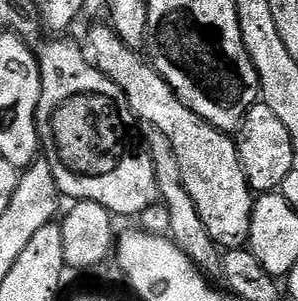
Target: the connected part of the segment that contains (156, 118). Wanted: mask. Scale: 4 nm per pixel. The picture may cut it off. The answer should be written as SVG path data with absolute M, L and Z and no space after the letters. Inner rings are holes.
M110 24L95 25L87 33L85 49L89 54L89 60L101 70L109 79L121 87L125 99L129 103L131 112L135 114L140 122L148 121L146 124L152 129L160 129L162 133L171 140L171 151L177 161L179 174L183 180L185 191L197 203L197 211L205 223L211 238L220 247L239 247L247 241L251 230L251 206L253 204L253 190L247 186L245 171L241 167L241 159L237 155L237 147L234 140L224 130L214 129L209 122L201 119L189 107L177 99L175 92L169 87L169 83L155 70L154 65L139 58L136 50L130 49L128 45L119 38L119 34L111 28Z

